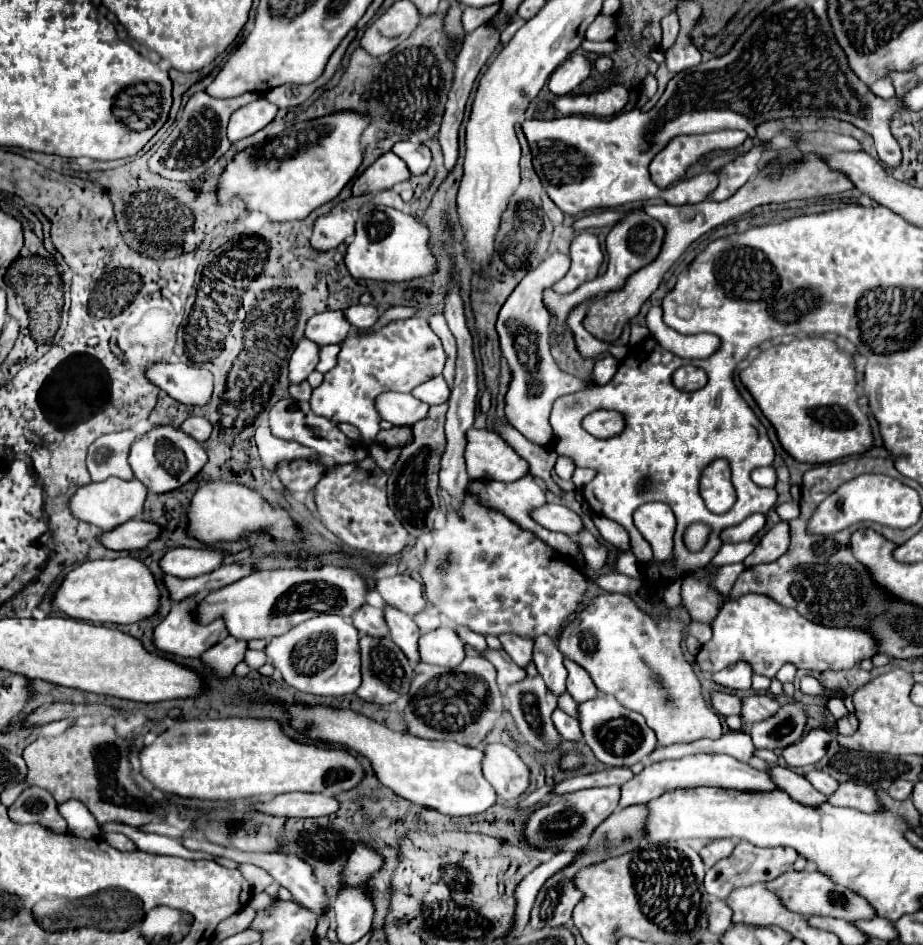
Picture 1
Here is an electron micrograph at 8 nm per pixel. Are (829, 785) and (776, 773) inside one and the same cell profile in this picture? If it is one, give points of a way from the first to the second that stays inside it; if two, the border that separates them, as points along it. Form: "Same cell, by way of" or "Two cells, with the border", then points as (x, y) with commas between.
Two cells, with the border (804, 774), (804, 777), (813, 785), (813, 788), (815, 788), (815, 790), (818, 790), (819, 792), (821, 792), (821, 794), (824, 794), (828, 797)

